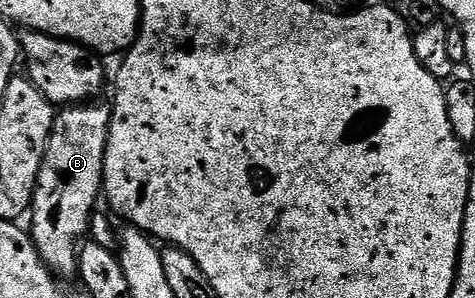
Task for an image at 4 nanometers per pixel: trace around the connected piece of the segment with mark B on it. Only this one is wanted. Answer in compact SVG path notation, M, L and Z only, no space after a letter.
M73 103L55 112L50 138L46 140L46 150L34 184L34 198L30 200L28 232L40 259L55 275L77 274L79 243L91 232L91 216L96 209L94 204L100 201L102 193L102 168L110 130L111 106L94 104L98 103Z

